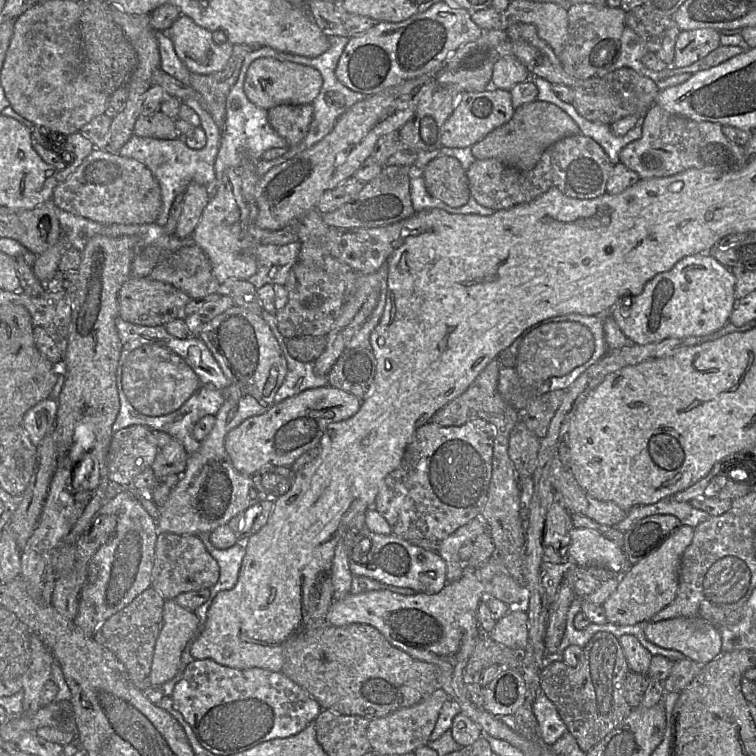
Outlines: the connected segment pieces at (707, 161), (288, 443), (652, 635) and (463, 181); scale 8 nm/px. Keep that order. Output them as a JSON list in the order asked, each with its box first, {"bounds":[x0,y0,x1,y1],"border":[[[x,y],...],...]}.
[{"bounds":[619,105,746,179],"border":[[[652,105],[642,124],[642,136],[619,153],[619,160],[635,171],[640,179],[667,177],[696,168],[706,171],[731,172],[746,164],[745,148],[730,141],[722,131],[722,125],[713,122],[698,122],[671,114],[659,105]]]},{"bounds":[225,386,362,476],"border":[[[330,386],[305,390],[274,404],[264,414],[250,417],[232,429],[225,437],[226,452],[235,469],[248,476],[270,465],[290,467],[303,453],[319,445],[327,425],[354,416],[359,411],[361,404],[362,402],[356,396]]]},{"bounds":[644,616,722,664],"border":[[[700,616],[649,622],[644,633],[655,645],[677,650],[699,664],[706,664],[722,653],[719,628]]]},{"bounds":[423,155,470,207],"border":[[[439,155],[423,168],[428,193],[450,207],[464,206],[470,198],[466,170],[454,157]]]}]

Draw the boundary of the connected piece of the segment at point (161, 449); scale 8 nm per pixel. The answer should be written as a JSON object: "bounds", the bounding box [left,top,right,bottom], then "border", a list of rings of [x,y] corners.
{"bounds":[151,429,188,478],"border":[[[151,429],[156,439],[157,454],[151,466],[156,478],[170,474],[181,475],[186,467],[188,453],[184,446],[171,435]]]}

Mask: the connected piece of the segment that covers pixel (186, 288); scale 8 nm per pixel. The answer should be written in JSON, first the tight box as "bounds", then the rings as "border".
{"bounds":[149,265,220,299],"border":[[[155,265],[149,278],[168,283],[188,294],[191,299],[215,294],[220,286],[211,270],[200,271],[191,275],[183,270]]]}

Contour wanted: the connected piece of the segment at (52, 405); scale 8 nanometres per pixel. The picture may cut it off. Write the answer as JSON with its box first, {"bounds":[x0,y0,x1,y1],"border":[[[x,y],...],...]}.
{"bounds":[22,397,58,446],"border":[[[49,397],[32,408],[23,416],[22,427],[33,445],[38,446],[51,431],[57,414],[58,402]]]}

